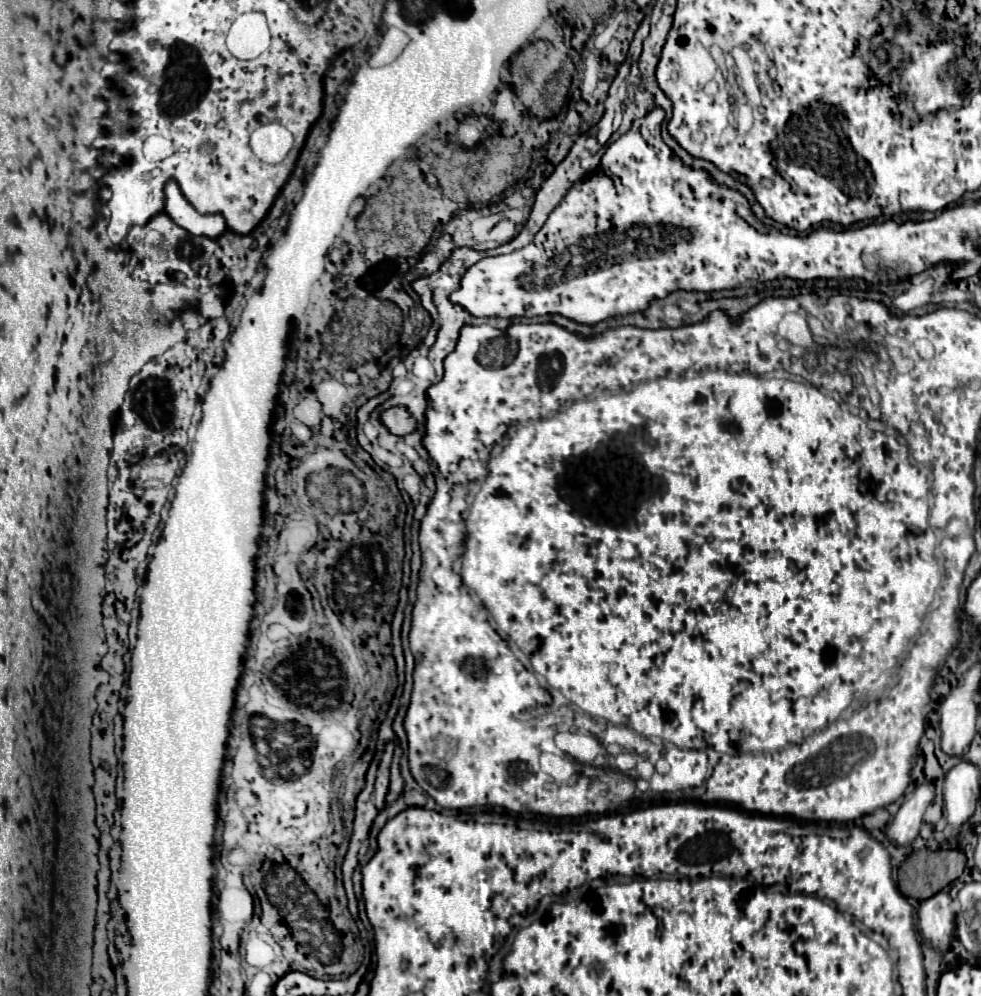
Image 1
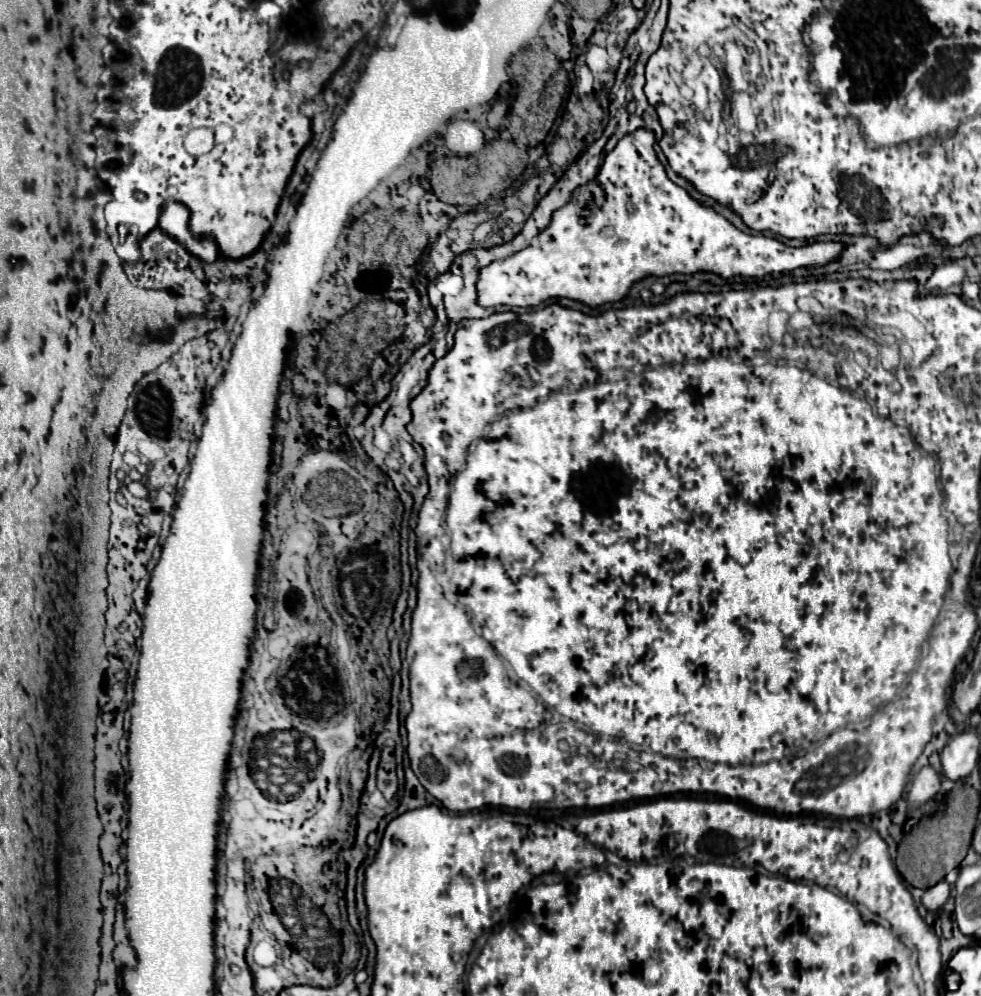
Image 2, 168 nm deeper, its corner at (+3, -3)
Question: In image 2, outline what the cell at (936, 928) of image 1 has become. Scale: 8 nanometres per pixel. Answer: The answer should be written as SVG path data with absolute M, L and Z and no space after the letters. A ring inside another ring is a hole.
M940 881L938 885L934 885L934 887L930 887L930 889L924 891L922 903L924 903L924 907L926 907L930 913L938 915L938 913L942 913L948 897L950 897L950 885L944 883L944 881Z

